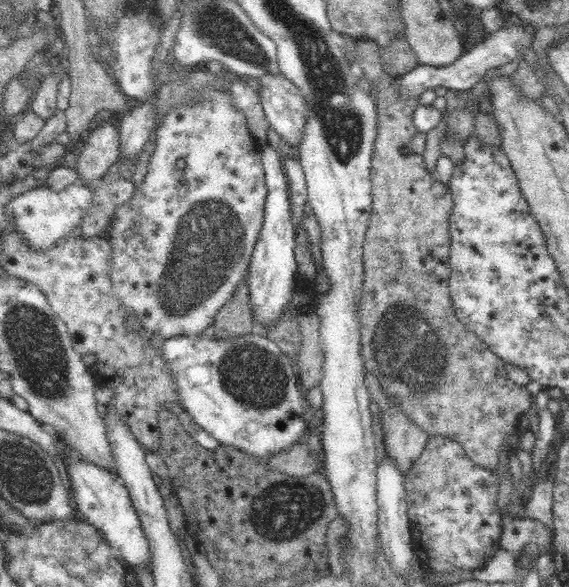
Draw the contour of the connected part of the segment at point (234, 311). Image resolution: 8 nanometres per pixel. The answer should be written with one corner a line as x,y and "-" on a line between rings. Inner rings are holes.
241,279
233,296
221,307
212,324
212,334
215,337
226,339
237,335
253,332
253,311
249,301
249,283

